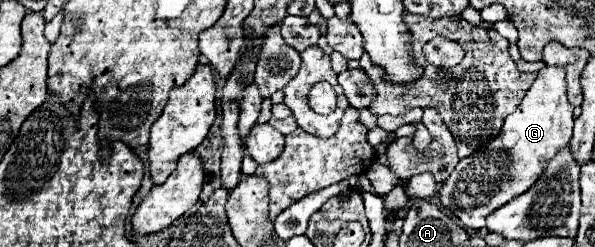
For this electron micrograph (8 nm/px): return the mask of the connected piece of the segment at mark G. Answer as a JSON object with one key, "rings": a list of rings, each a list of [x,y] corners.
{"rings":[[[545,66],[539,70],[537,80],[517,110],[505,118],[499,136],[493,138],[481,152],[459,160],[439,190],[441,204],[453,210],[463,226],[471,230],[485,228],[485,218],[493,210],[527,192],[539,180],[547,162],[569,144],[571,130],[573,106],[565,94],[565,70],[557,66]]]}

